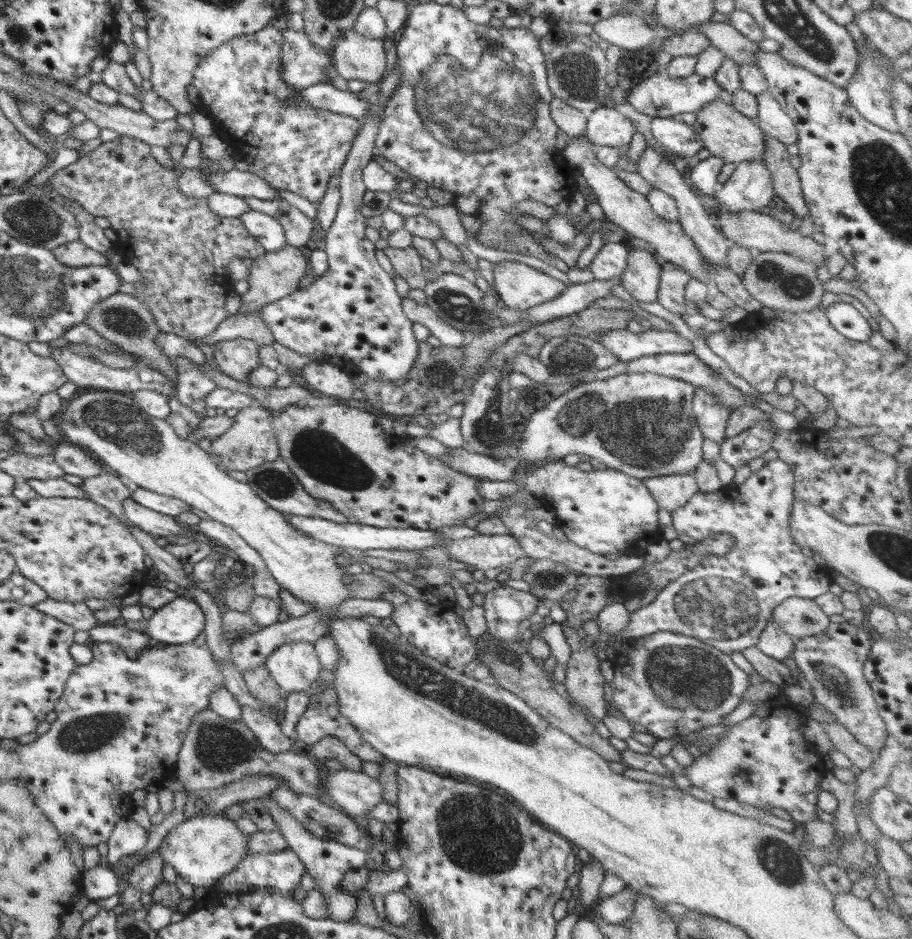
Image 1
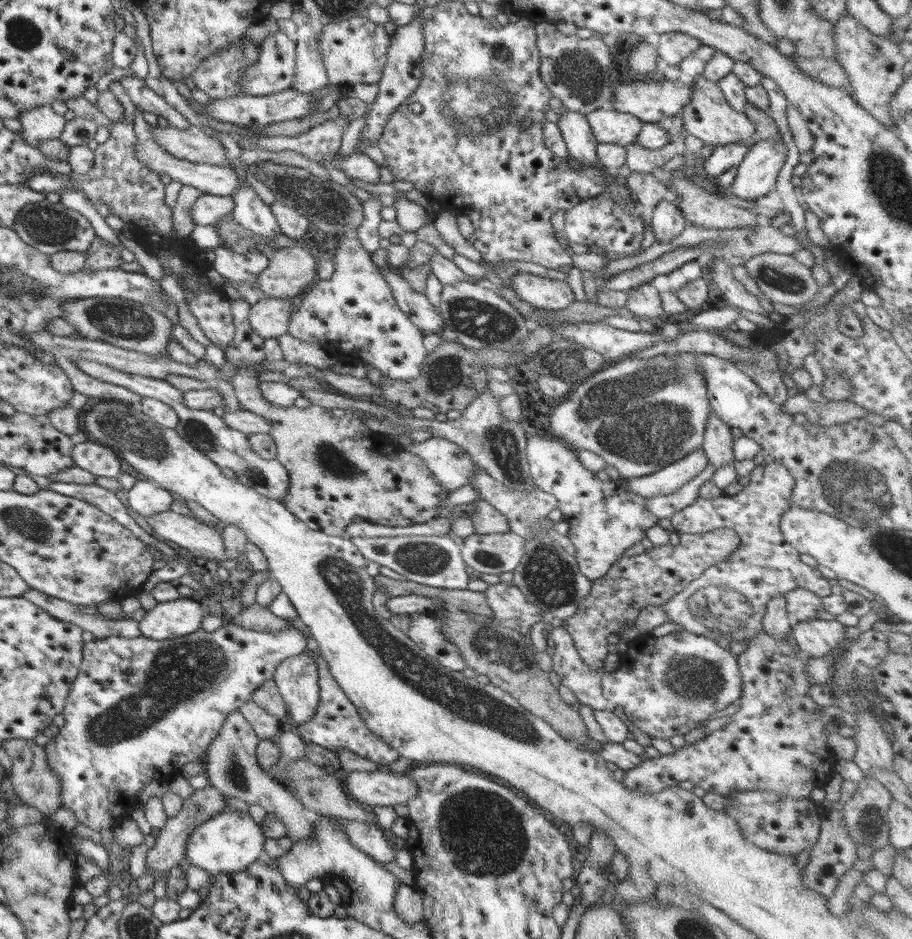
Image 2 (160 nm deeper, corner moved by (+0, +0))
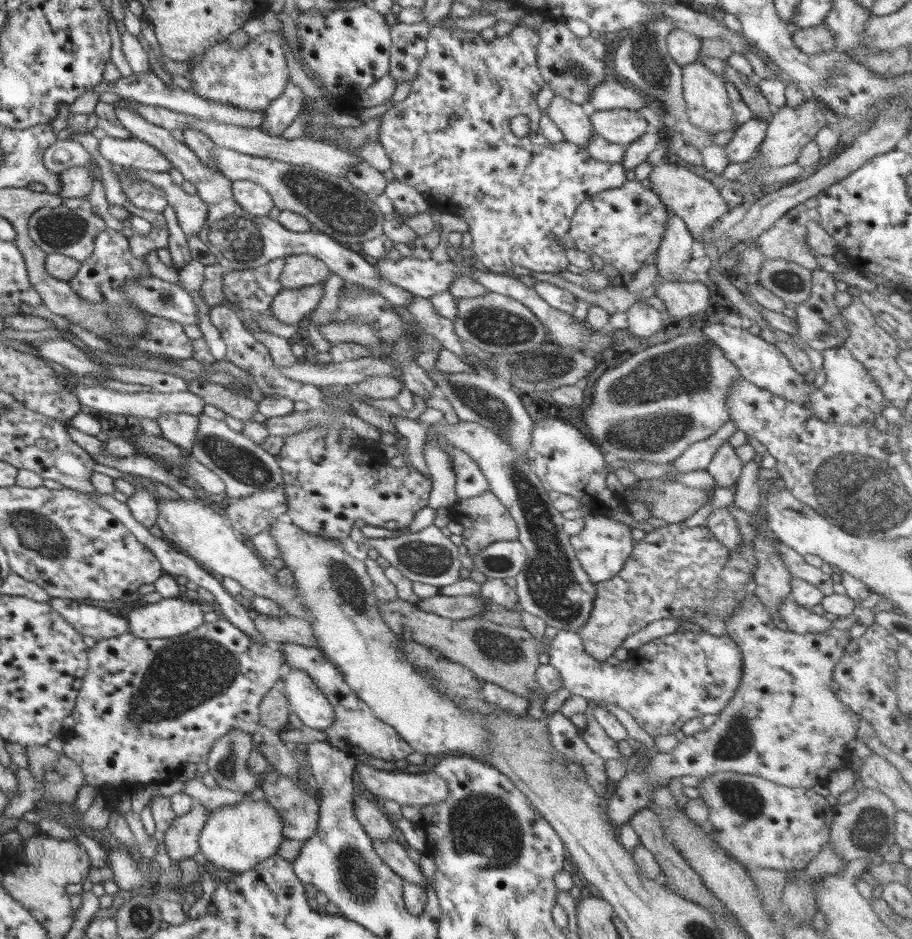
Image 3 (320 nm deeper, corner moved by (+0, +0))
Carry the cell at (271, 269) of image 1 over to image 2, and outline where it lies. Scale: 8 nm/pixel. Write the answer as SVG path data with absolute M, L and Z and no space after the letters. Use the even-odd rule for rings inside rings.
M303 246L284 247L269 258L269 265L258 276L260 295L292 299L317 279L317 260Z

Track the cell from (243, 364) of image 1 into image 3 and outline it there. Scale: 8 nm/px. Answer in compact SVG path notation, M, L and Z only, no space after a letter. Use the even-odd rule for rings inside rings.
M329 419L313 428L301 430L292 437L284 438L282 449L275 458L283 471L282 486L286 492L286 506L288 506L285 519L300 527L302 531L338 539L340 542L350 537L350 531L354 528L356 520L363 520L370 526L392 531L408 528L416 512L428 507L432 478L422 476L414 467L408 468L407 464L403 468L392 468L382 452L370 443L360 442L355 446L340 443L340 429L338 422Z

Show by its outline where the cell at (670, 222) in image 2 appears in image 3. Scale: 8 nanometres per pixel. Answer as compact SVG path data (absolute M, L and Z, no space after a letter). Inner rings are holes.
M669 212L667 229L658 247L658 275L672 280L675 274L686 270L695 240L682 218Z

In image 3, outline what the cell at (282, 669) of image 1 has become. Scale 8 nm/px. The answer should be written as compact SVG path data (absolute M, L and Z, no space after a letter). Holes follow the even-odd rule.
M291 668L279 683L291 706L291 712L304 726L326 730L333 726L333 705L303 670Z

